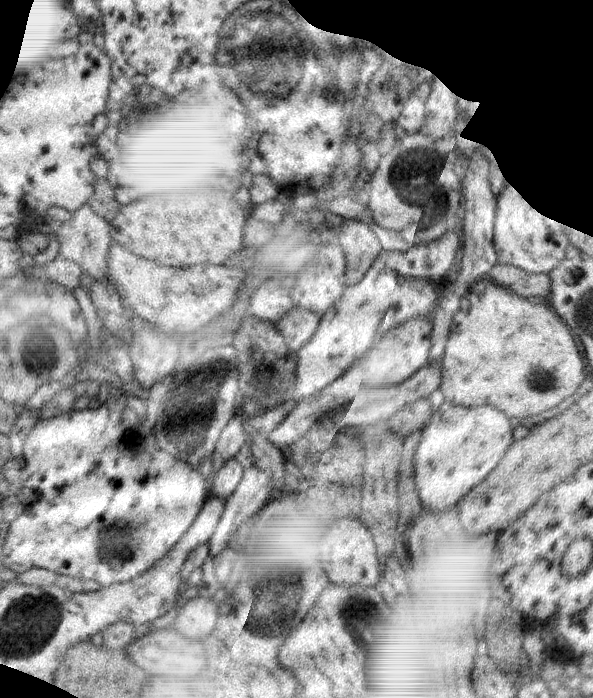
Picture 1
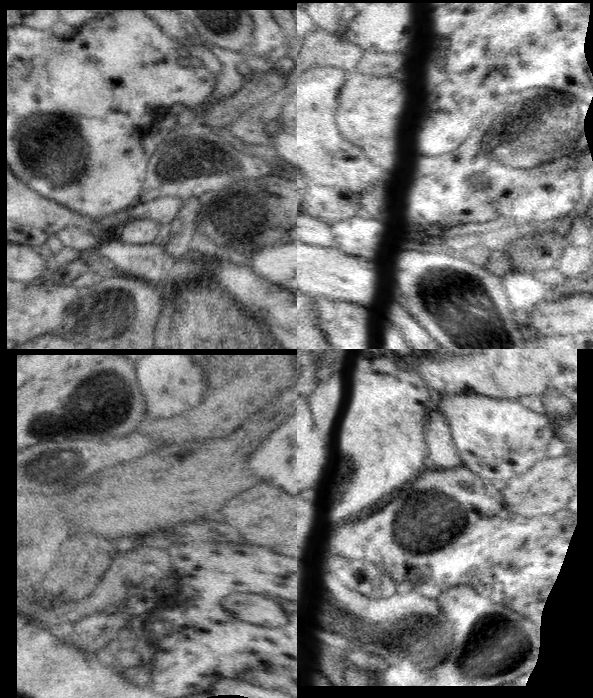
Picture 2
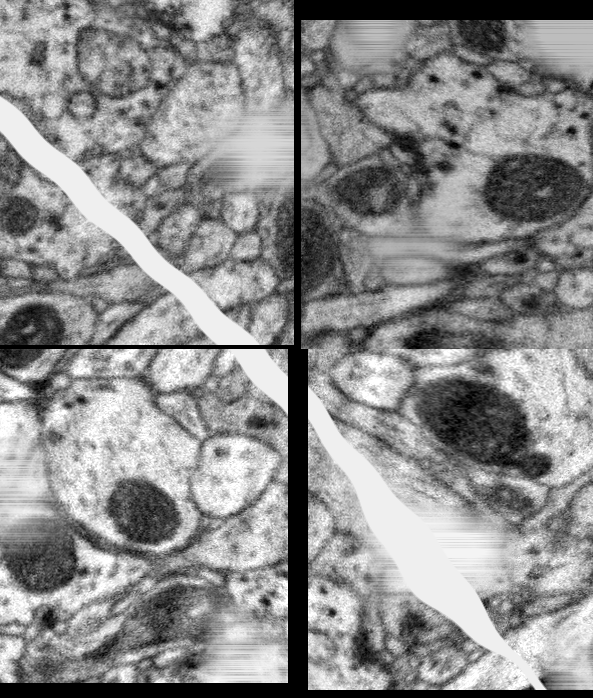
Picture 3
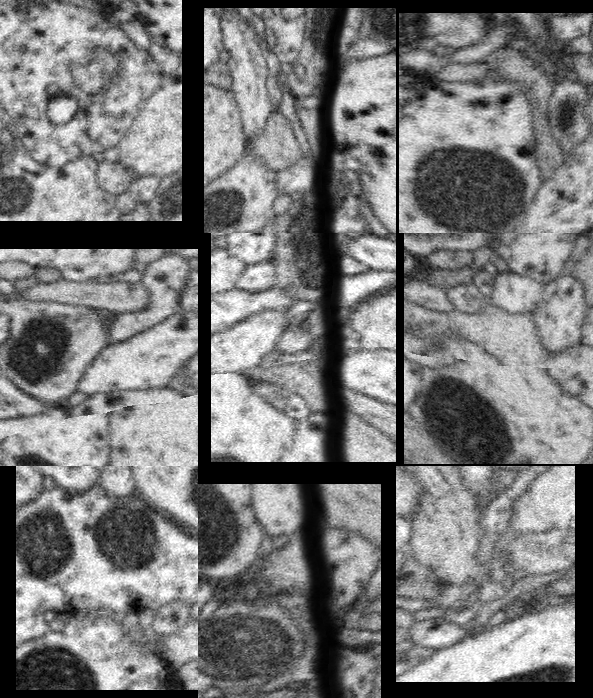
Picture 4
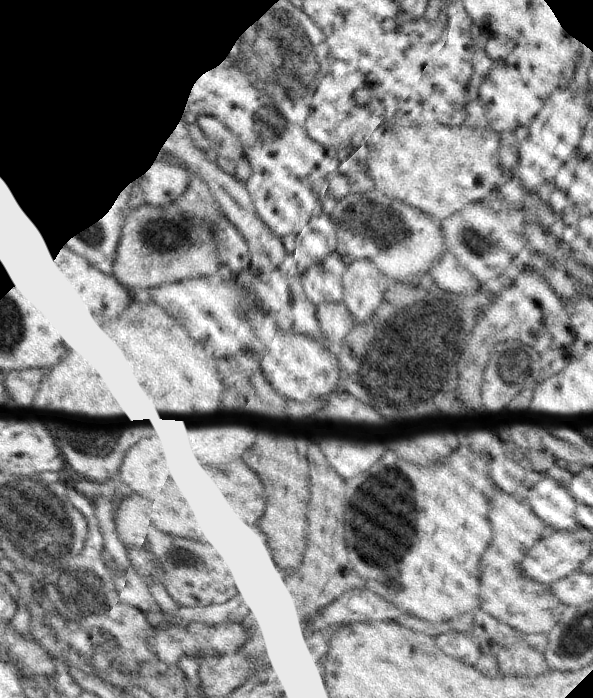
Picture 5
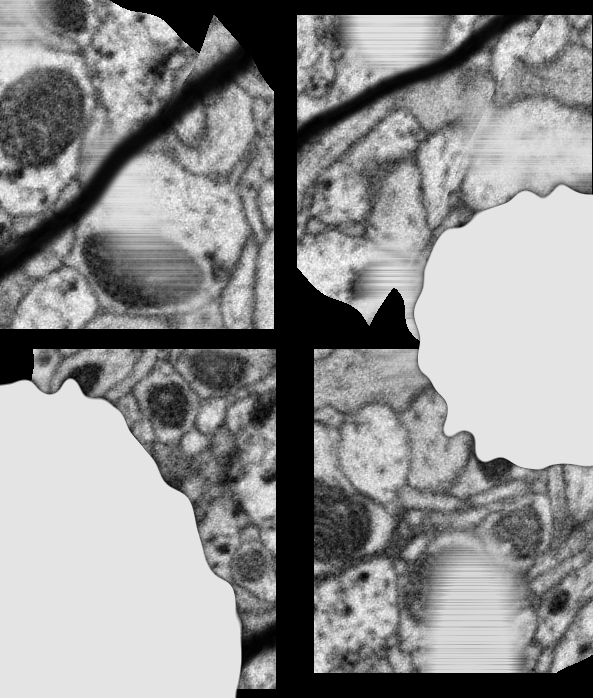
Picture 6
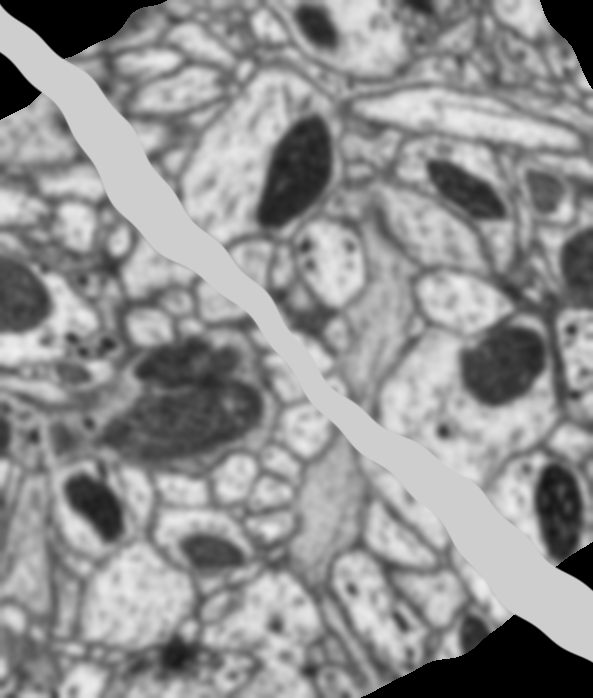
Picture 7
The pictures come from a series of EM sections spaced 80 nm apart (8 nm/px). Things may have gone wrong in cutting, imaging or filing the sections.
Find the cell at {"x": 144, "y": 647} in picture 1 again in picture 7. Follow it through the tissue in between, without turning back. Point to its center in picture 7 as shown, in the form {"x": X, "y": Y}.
{"x": 193, "y": 86}

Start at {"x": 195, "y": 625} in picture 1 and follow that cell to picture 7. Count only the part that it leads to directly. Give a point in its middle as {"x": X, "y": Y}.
{"x": 72, "y": 222}

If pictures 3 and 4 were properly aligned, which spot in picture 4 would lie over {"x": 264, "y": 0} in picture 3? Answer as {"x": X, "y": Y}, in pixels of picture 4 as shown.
{"x": 253, "y": 28}

